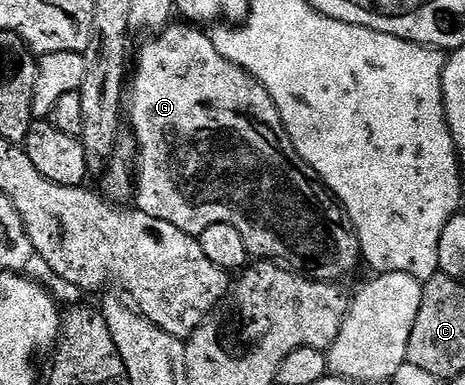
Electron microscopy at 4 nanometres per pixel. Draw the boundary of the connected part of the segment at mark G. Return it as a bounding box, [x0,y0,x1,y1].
[126,22,361,282]

